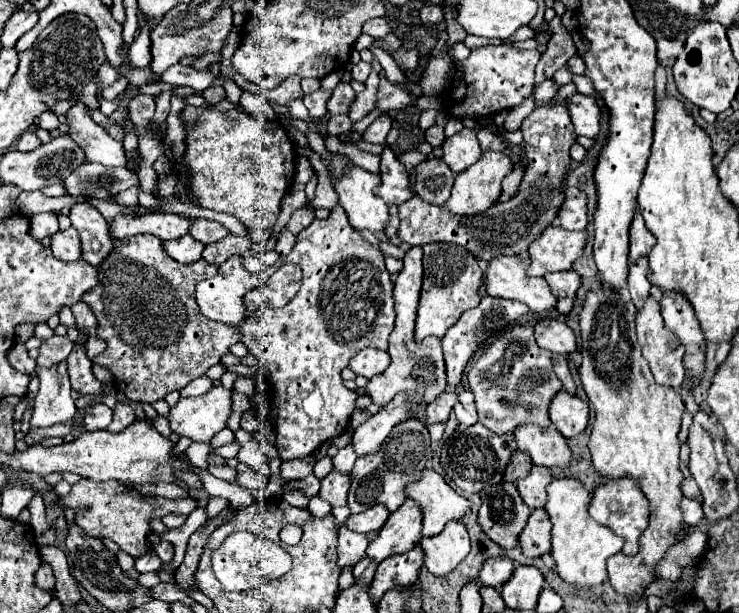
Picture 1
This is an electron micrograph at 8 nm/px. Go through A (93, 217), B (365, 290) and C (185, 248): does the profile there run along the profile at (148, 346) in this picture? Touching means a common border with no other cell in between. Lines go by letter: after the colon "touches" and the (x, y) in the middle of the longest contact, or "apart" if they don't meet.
A: touches (106, 255)
B: touches (211, 318)
C: touches (175, 259)

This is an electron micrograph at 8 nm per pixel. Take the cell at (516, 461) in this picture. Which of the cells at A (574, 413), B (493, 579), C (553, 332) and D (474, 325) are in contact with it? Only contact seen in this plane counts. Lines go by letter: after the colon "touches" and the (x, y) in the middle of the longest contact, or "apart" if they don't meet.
A: apart
B: apart
C: apart
D: apart

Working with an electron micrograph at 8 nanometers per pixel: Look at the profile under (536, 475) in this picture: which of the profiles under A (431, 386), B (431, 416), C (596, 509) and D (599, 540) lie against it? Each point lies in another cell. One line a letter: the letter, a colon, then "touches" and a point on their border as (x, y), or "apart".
A: apart
B: apart
C: apart
D: touches (546, 491)

